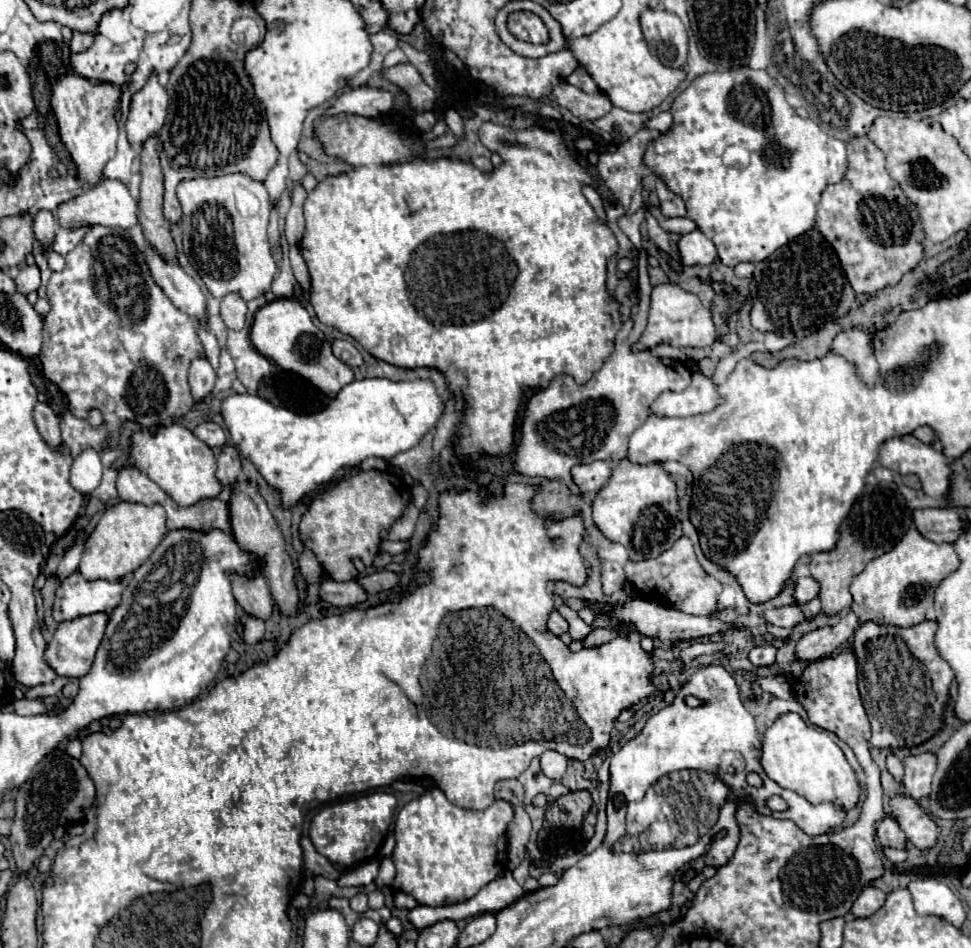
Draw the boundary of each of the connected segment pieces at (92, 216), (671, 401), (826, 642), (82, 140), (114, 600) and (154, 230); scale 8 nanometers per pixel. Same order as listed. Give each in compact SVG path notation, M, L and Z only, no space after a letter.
M101 180L101 184L93 186L91 190L61 202L55 208L57 224L63 228L79 228L79 226L117 226L117 228L131 228L137 224L137 206L131 198L127 186L119 180Z
M695 372L689 388L685 388L683 392L663 392L653 402L653 408L649 408L649 410L653 416L695 416L695 414L703 414L703 412L713 410L719 402L721 402L721 398L717 394L717 386L713 384L713 380L703 376L701 372Z
M849 612L847 616L839 620L839 624L831 628L819 628L819 630L813 630L811 634L805 634L795 646L795 658L801 662L815 662L815 660L829 656L835 648L847 642L847 638L855 632L857 626L859 626L857 616Z
M65 74L51 80L51 108L59 122L59 134L77 164L79 178L97 184L103 166L115 156L117 142L117 104L121 90L109 82L91 82L77 74Z
M75 572L69 578L61 580L61 586L55 594L53 618L57 622L65 622L95 612L111 614L113 608L119 604L123 590L123 582L87 582L79 572Z
M151 136L141 150L141 202L139 224L147 242L165 256L177 262L175 242L169 232L169 220L163 216L163 172L157 154L157 136Z

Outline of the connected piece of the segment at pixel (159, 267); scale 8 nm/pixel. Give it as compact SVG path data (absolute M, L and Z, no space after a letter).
M149 248L147 252L147 264L153 274L153 280L181 312L197 318L203 324L209 322L205 294L201 292L199 284L183 272L181 266L165 262L153 248Z

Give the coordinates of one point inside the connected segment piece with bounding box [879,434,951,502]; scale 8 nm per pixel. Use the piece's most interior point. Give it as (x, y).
(904, 454)

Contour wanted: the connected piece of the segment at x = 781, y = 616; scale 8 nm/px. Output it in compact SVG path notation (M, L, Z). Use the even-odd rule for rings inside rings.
M799 604L795 606L785 606L785 608L773 608L765 612L765 622L771 622L775 626L785 626L785 628L793 628L795 624L803 622L803 608Z

